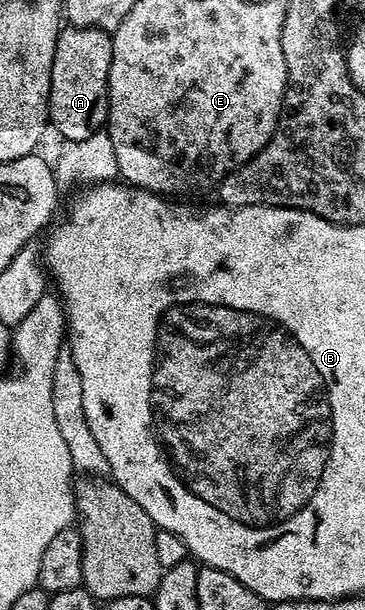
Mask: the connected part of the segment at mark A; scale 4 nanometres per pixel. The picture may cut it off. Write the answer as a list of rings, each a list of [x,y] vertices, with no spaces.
[[[66,25],[55,44],[55,60],[51,64],[51,92],[49,93],[49,122],[67,141],[87,139],[102,129],[109,120],[109,73],[113,40],[108,30]]]

